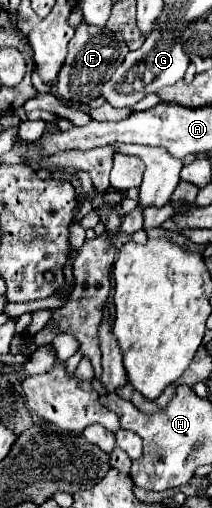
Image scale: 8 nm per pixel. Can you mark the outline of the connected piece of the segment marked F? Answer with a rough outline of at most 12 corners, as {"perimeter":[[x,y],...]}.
{"perimeter":[[82,21],[56,81],[86,105],[122,63],[122,35]]}

